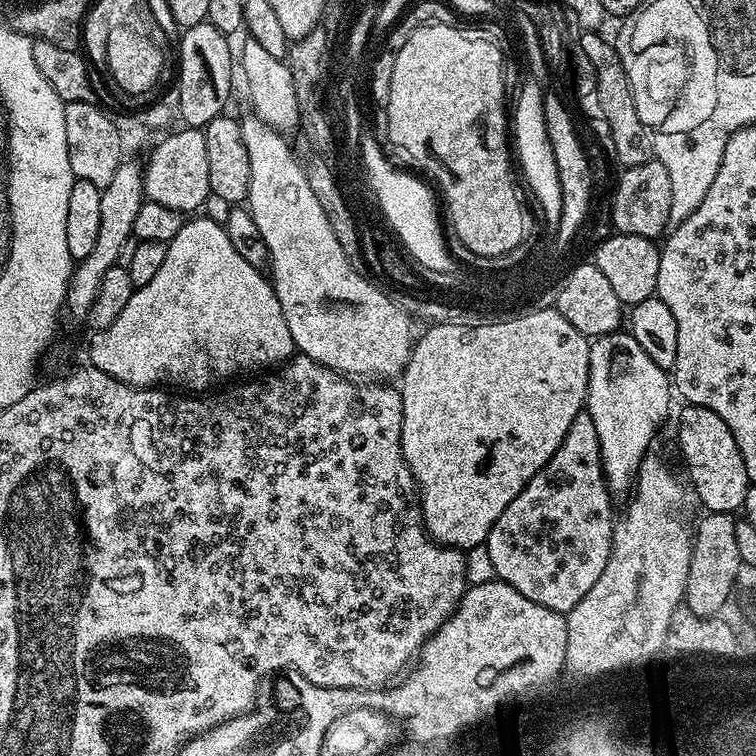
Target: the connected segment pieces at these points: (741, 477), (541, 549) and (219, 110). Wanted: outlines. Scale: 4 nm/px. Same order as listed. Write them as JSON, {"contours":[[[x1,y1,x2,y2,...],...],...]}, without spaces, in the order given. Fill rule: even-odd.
{"contours":[[[685,403,683,407,680,425,676,428,676,440,688,467,687,479,696,489,697,501,709,512,739,513,744,507,749,483,746,466,742,462,738,442,734,442,734,434,730,434,730,426,726,426,714,410,706,410,706,406]],[[587,410,580,412,574,422,570,422,570,431,558,446,554,458,526,482,526,486,498,514,498,522,490,530,486,541,488,560,499,579,504,580,518,594,530,598,530,602,538,602,538,606,546,606,555,612,567,613,586,598,590,586,598,582,602,570,606,570,606,562,612,549,612,529,614,527,614,511,612,512,613,493,608,491,604,481,602,454,598,446,598,430,594,430,594,418,590,418]],[[207,22,183,29,179,37,180,44,180,111,179,119,189,128,203,130,214,118,218,118,225,111,228,99,232,96,232,68,234,72,234,48,228,45,229,37,217,30,215,26]]]}

